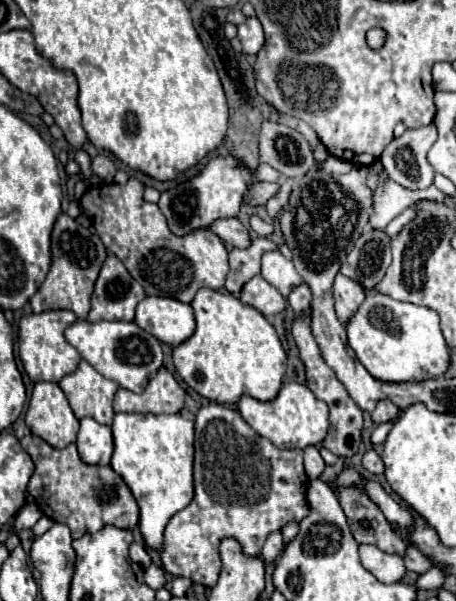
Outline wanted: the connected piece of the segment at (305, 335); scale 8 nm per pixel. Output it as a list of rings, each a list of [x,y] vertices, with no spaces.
[[[306,311],[304,315],[296,315],[296,321],[292,325],[292,335],[296,339],[296,345],[300,349],[300,357],[306,365],[306,379],[308,379],[308,387],[310,391],[328,403],[330,407],[330,431],[328,437],[324,439],[324,447],[328,451],[332,451],[338,457],[352,457],[358,447],[360,447],[360,431],[362,431],[362,411],[360,407],[352,401],[352,397],[348,395],[348,391],[342,387],[342,383],[336,379],[334,371],[330,371],[330,367],[326,365],[326,361],[322,359],[322,353],[314,341],[314,335],[310,331],[310,311]]]

